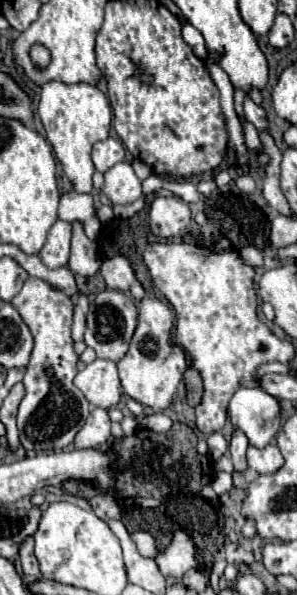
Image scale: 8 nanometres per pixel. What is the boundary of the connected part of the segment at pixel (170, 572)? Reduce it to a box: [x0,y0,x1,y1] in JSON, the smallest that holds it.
[155,530,199,576]

